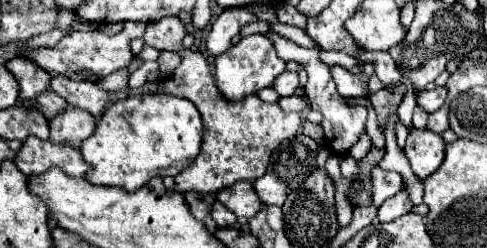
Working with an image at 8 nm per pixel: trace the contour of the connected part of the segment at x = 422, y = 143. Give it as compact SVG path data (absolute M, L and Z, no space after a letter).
M411 128L407 136L405 156L409 158L413 172L421 180L425 180L429 174L433 174L441 166L445 158L445 140L435 132Z

